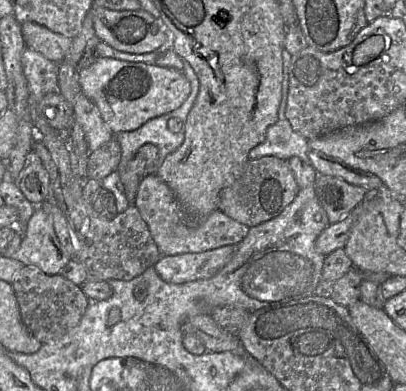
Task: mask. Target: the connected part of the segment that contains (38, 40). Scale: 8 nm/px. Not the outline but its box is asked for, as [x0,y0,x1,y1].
[20,21,72,64]

